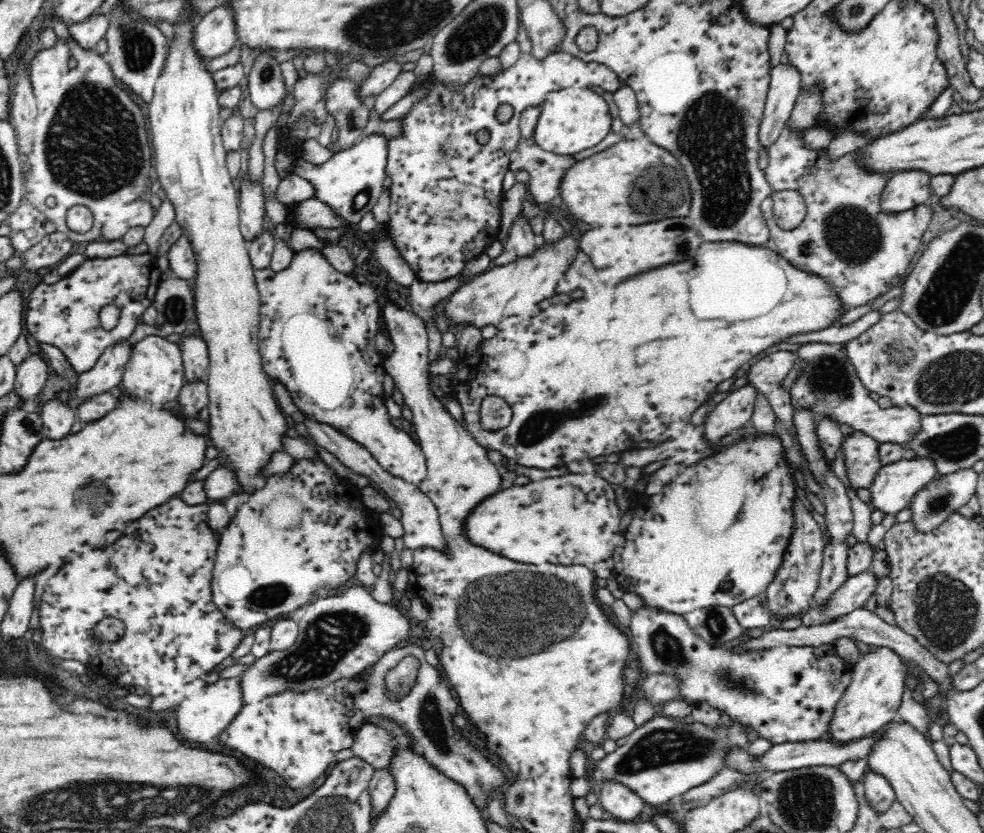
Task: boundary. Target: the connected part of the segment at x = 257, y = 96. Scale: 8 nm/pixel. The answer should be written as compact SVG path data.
M266 49L252 63L247 78L251 102L258 112L273 111L280 107L288 90L279 63Z

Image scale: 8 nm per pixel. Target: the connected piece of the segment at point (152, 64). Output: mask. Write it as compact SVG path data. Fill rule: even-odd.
M118 4L108 18L109 27L105 33L108 49L103 55L104 61L110 65L112 75L124 88L149 105L155 84L162 74L170 52L169 41L156 25L142 20L142 17L134 13L130 16L130 13L126 13Z

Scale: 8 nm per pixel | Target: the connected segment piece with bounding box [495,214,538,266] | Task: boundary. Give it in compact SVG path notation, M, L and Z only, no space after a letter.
M521 214L514 221L507 239L502 254L495 258L498 266L510 264L522 257L531 257L538 250L529 221Z

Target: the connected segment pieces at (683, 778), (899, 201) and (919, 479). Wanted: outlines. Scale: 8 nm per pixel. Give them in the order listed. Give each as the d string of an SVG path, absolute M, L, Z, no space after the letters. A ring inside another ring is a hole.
M663 716L650 719L641 727L634 729L622 746L611 753L606 753L603 758L594 760L594 763L589 766L590 769L592 768L590 779L603 784L604 782L622 784L634 791L648 804L663 804L673 796L684 794L690 788L705 784L714 774L717 774L718 770L722 768L722 756L724 756L726 748L730 748L730 746L747 748L748 744L748 732L746 727L742 727L740 723L734 723L729 728L719 726L713 730L690 720L686 724L682 724L680 719L671 720Z
M910 170L893 174L882 190L879 201L882 213L899 213L910 209L918 211L930 197L930 178L926 172Z
M904 458L898 462L881 466L876 472L870 491L870 510L880 511L886 515L896 515L906 509L912 494L930 482L930 478L938 477L932 459Z

